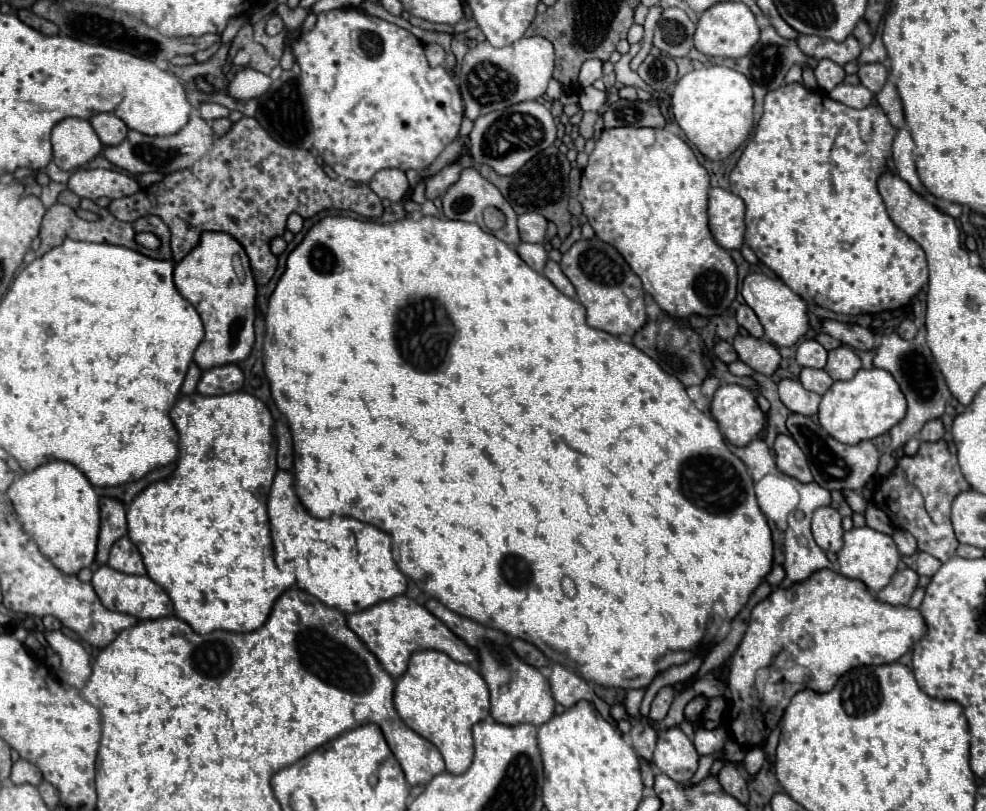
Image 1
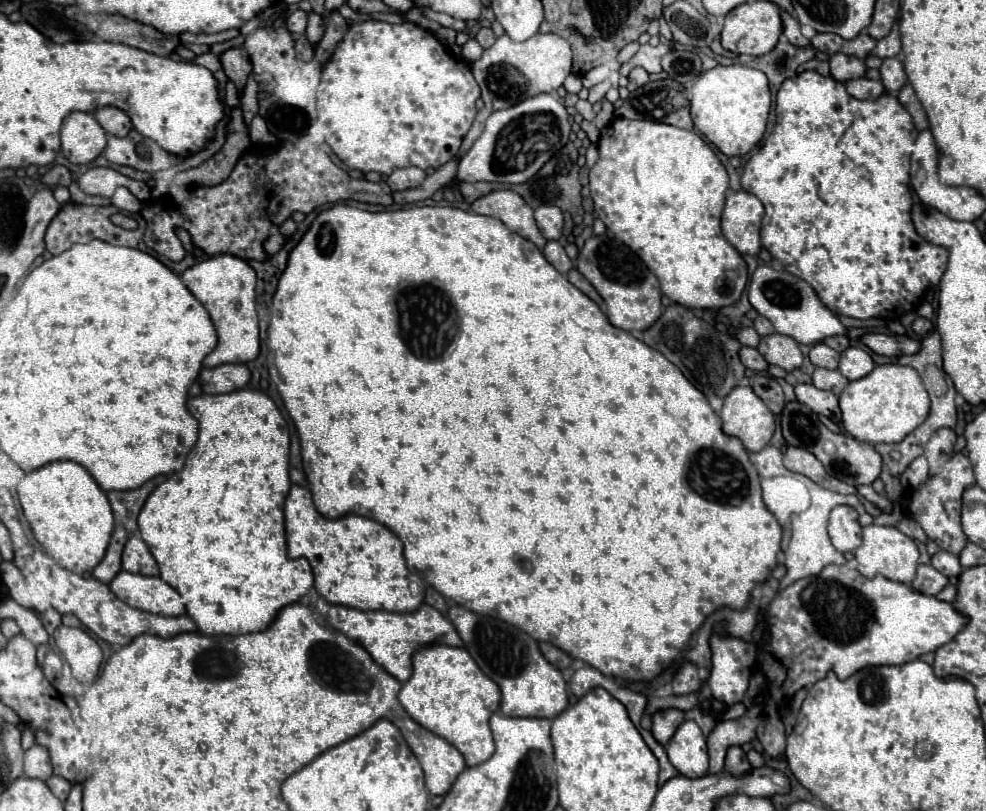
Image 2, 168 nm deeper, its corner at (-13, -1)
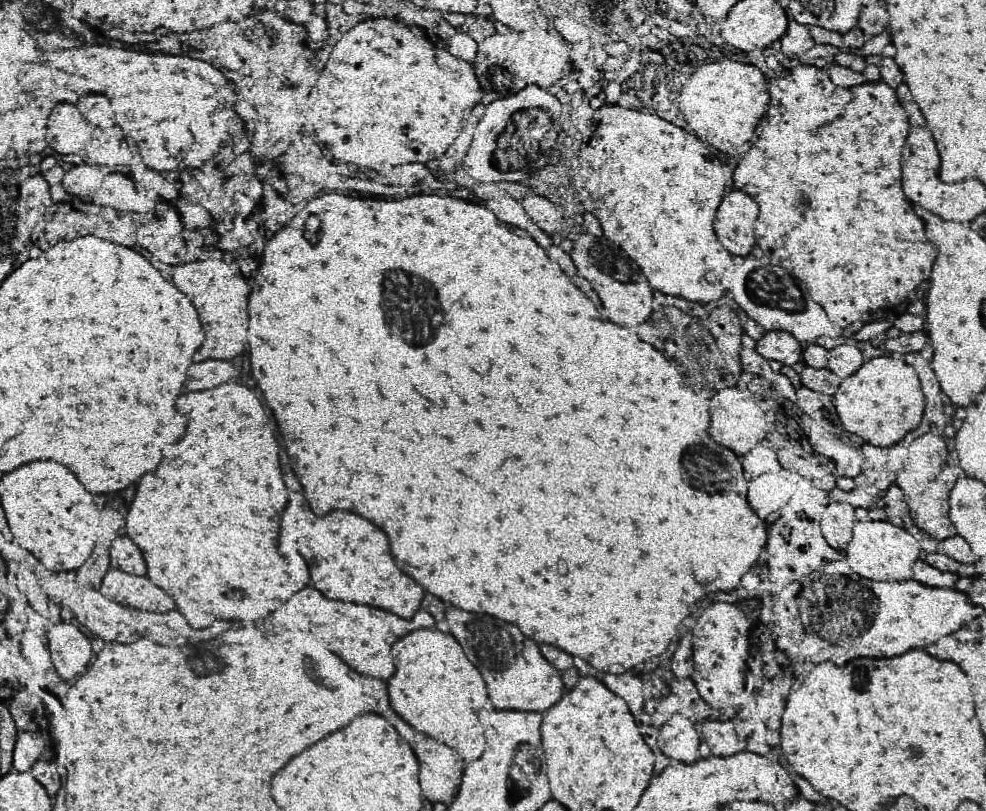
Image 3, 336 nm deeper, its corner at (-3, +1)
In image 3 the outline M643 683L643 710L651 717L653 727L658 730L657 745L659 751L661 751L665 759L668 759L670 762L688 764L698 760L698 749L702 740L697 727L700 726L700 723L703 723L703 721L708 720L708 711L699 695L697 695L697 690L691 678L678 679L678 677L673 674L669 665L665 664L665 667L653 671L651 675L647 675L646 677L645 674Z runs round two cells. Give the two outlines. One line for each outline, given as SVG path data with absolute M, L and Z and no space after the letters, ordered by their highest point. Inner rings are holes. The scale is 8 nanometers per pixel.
M665 664L665 667L653 671L647 677L645 674L643 683L643 710L651 717L651 722L655 729L661 730L661 727L665 725L666 721L675 715L685 717L685 719L688 719L696 727L700 726L700 723L703 723L703 721L708 720L707 708L704 706L699 695L697 695L697 690L691 678L678 679L673 674L669 665Z
M681 715L671 717L658 730L659 751L670 762L688 764L698 760L701 743L698 728Z

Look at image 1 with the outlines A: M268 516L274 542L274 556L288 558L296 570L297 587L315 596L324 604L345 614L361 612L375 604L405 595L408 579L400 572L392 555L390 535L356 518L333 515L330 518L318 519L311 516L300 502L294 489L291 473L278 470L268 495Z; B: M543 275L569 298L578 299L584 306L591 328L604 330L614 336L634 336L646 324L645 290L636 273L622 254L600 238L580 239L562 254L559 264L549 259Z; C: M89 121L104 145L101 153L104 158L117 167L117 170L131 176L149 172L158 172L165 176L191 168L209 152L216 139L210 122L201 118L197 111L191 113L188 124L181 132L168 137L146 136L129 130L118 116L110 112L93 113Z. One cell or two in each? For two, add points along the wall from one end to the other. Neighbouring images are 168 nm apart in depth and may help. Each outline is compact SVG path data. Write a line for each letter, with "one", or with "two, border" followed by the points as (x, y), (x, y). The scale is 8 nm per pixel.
A: one
B: two, border (559, 264), (559, 268), (573, 285), (577, 298)
C: two, border (129, 130), (115, 145), (104, 146)

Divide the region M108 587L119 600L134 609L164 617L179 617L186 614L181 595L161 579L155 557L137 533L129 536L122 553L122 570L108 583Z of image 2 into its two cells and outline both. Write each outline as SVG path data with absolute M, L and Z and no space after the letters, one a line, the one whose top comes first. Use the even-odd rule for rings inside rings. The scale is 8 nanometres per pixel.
M132 534L123 549L122 570L146 576L160 576L160 569L149 547L140 536Z
M121 570L108 583L108 587L119 600L134 609L164 617L186 614L181 595L165 583L161 576L139 575Z

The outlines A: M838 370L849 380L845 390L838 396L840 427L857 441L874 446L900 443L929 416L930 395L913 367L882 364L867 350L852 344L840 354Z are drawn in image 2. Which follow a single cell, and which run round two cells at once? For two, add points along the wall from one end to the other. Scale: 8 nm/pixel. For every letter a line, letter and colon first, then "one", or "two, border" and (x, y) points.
A: two, border (877, 362), (869, 372), (849, 382)

